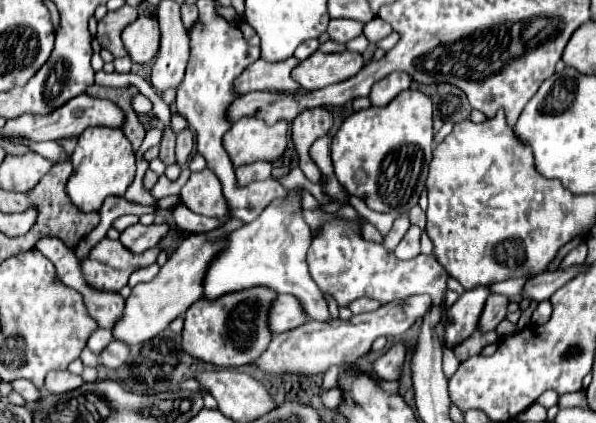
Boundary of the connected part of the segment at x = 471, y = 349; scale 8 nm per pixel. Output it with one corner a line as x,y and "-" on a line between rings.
475,331
467,341
463,341
461,345
455,347
455,355
457,355
457,359
465,361
465,359
469,359
471,355
479,355
485,345
495,343
495,341
499,341
499,337
497,337
495,331
489,331
489,333

